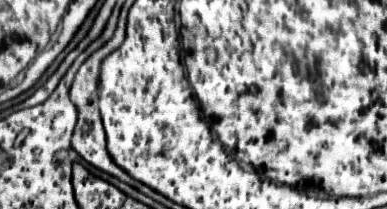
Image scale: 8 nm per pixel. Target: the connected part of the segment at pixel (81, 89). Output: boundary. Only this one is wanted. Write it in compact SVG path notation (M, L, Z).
M120 18L114 38L112 38L108 44L104 44L100 50L96 50L96 52L80 66L80 70L78 70L76 78L74 78L74 84L72 84L72 88L70 88L70 98L72 98L72 102L74 102L76 108L78 108L78 124L76 124L76 130L74 130L74 136L72 136L72 146L76 148L76 152L78 152L88 164L92 164L92 166L96 166L96 168L100 168L100 170L104 170L104 172L108 172L108 174L114 172L116 178L122 176L122 182L130 180L130 186L134 186L134 178L132 178L130 174L126 174L122 168L118 168L118 166L110 160L110 154L108 154L108 150L106 150L106 134L104 134L104 128L102 128L102 120L100 120L100 116L98 116L100 64L102 64L102 60L104 60L110 52L114 52L116 48L120 48L120 44L124 42L124 36L126 36L126 18Z

